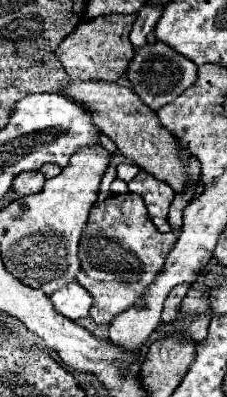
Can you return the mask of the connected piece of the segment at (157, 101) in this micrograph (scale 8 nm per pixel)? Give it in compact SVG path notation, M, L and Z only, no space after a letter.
M152 42L134 54L126 72L132 84L132 90L140 96L140 100L144 100L144 104L150 106L152 110L158 110L162 104L168 104L178 94L182 94L186 88L190 88L190 84L194 84L198 68L192 60L182 58L182 54L174 52L170 46L162 42Z

